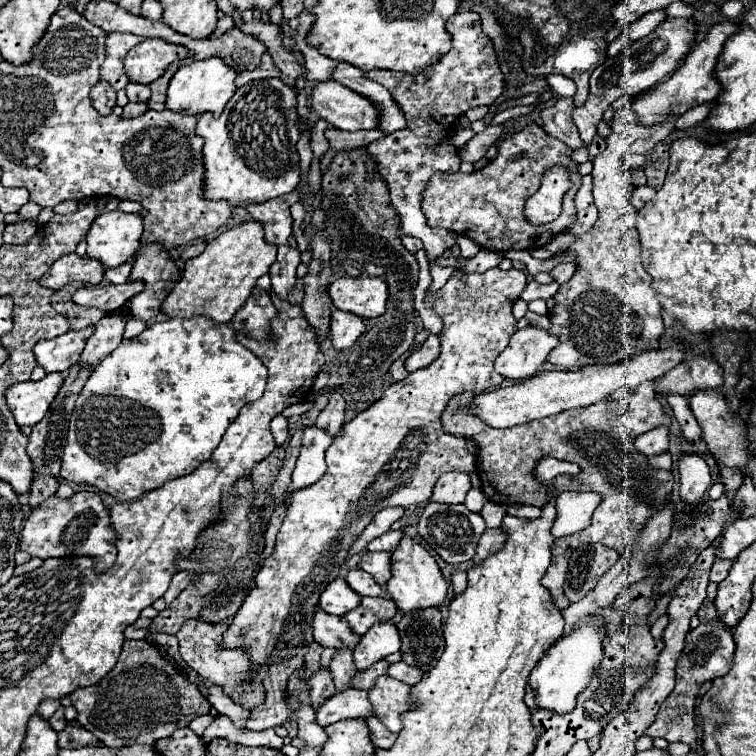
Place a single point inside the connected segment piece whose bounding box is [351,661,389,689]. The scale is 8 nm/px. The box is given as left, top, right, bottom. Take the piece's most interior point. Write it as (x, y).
(363, 679)

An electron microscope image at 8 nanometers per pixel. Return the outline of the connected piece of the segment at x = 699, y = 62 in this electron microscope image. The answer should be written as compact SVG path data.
M715 23L703 41L699 41L691 51L689 55L685 57L683 65L679 67L677 73L671 75L669 81L661 83L661 85L655 85L653 89L649 89L647 93L643 93L639 99L633 101L631 109L637 113L639 117L639 123L661 123L663 121L663 111L669 111L671 107L675 107L675 111L685 113L687 109L695 107L695 105L701 105L701 103L707 103L707 101L713 101L721 91L721 81L717 79L715 75L715 69L717 69L717 61L719 61L719 55L723 53L723 47L725 47L725 41L739 33L741 31L741 25L739 23Z

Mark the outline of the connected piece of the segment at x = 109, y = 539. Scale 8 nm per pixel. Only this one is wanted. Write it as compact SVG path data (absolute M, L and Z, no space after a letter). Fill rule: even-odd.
M83 489L73 493L69 499L51 495L47 501L33 507L21 531L21 551L41 559L63 557L65 553L91 557L95 561L95 571L107 571L115 561L115 539L117 533L111 525L109 509L95 491Z

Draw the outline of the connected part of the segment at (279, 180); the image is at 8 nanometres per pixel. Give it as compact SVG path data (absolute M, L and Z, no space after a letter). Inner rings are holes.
M279 77L251 81L239 87L217 119L213 117L213 113L199 115L197 131L205 139L205 195L209 195L209 199L227 199L233 207L237 207L253 201L261 203L291 193L299 185L299 155L295 149L295 143L301 137L301 125L297 115L297 89L293 85L287 85Z

